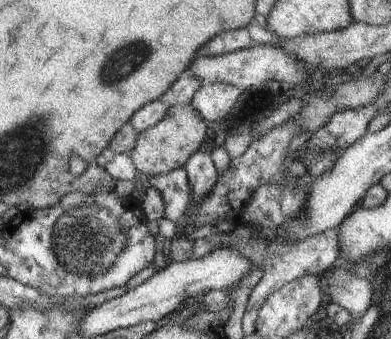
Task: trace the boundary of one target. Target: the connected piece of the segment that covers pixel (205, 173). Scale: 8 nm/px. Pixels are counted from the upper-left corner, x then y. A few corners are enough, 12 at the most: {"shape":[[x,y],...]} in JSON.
{"shape":[[197,151],[184,165],[193,203],[217,183],[211,154]]}

